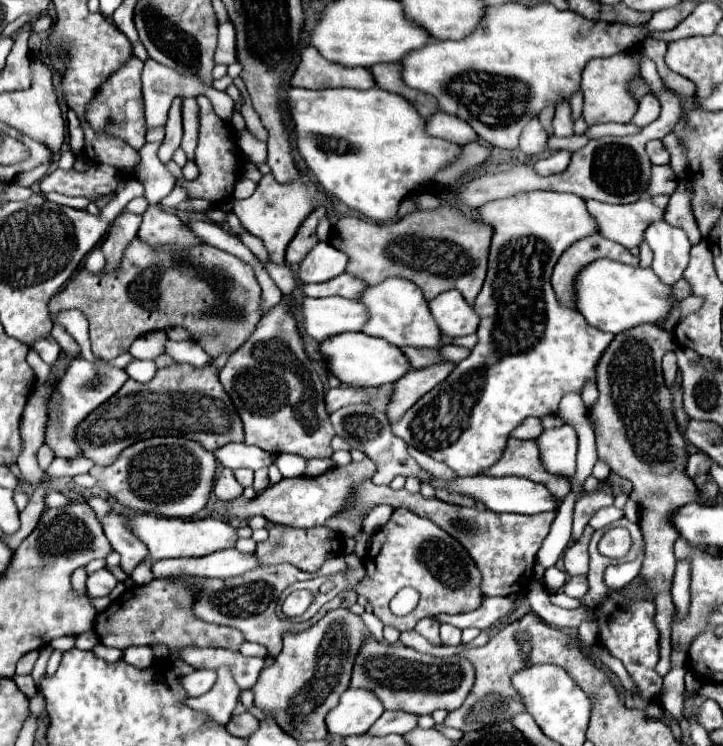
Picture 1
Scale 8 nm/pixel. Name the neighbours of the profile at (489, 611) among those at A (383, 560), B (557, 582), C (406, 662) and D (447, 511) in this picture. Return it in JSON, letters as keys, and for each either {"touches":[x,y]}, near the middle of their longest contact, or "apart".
{"A":{"touches":[460,613]},"B":"apart","C":"apart","D":{"touches":[496,596]}}

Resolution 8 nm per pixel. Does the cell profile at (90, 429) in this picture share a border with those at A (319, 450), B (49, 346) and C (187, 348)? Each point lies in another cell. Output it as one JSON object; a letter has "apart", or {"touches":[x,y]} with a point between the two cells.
{"A":{"touches":[233,404]},"B":"apart","C":{"touches":[193,365]}}

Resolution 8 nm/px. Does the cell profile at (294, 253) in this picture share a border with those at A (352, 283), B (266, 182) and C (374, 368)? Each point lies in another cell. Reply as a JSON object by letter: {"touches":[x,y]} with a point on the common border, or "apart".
{"A":"apart","B":{"touches":[298,230]},"C":"apart"}

